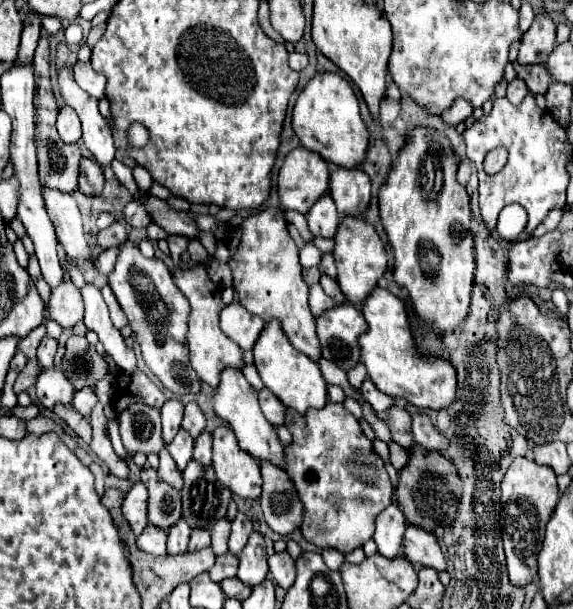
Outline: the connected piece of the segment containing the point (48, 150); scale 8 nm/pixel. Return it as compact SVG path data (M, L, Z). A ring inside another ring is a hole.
M41 35L37 49L35 49L35 145L39 153L39 181L43 187L57 189L61 193L73 193L77 191L77 177L79 177L79 161L81 161L81 151L77 143L63 143L57 129L55 129L55 119L59 113L53 87L51 87L51 63L49 63L49 39Z

